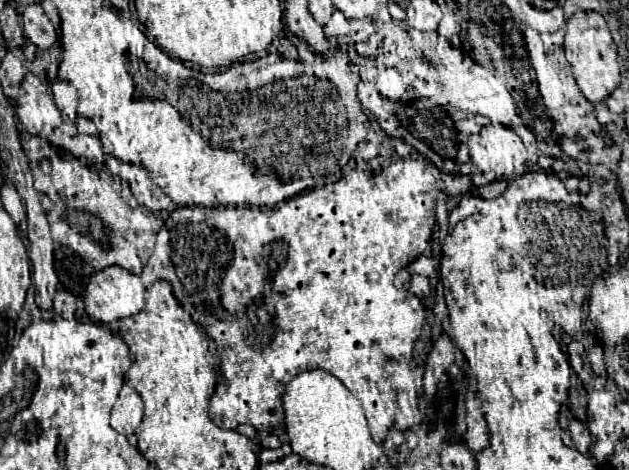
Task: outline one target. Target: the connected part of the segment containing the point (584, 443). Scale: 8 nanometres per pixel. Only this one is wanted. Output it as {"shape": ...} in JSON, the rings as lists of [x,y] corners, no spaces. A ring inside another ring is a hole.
{"shape":[[[572,419],[570,425],[568,425],[568,431],[570,431],[570,435],[572,435],[572,443],[574,443],[574,447],[576,447],[580,453],[586,453],[588,447],[590,447],[590,441],[592,441],[588,427],[586,427],[584,423]]]}

